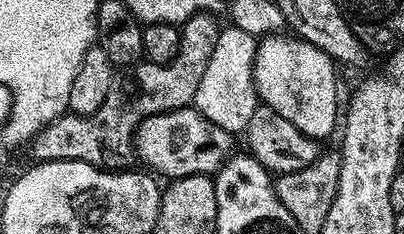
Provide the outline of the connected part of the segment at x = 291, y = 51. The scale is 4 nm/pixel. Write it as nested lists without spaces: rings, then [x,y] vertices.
[[[286,35],[263,38],[257,44],[254,61],[254,86],[259,100],[293,123],[307,137],[322,141],[337,128],[338,85],[336,63],[309,41]]]

